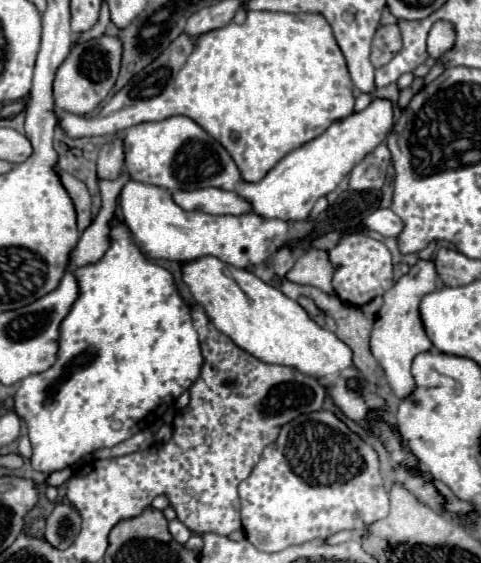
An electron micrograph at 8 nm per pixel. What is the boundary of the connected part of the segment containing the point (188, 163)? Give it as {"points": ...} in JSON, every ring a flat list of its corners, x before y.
{"points":[[171,116,159,122,131,126,127,128,123,142,125,168,131,180,167,190,197,190,211,186,221,190,235,190,241,182,241,174,227,150,187,116]]}

